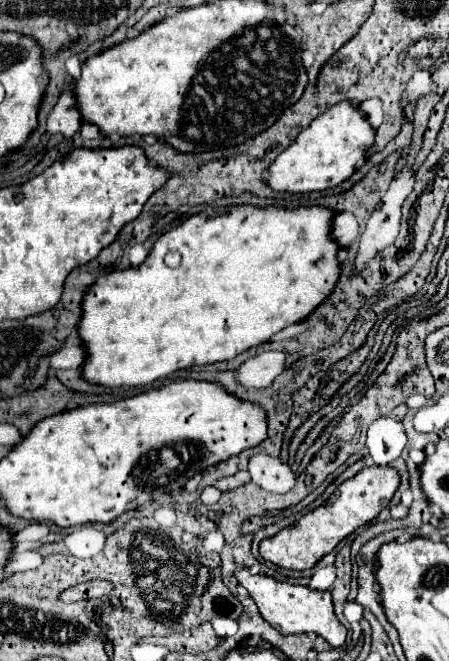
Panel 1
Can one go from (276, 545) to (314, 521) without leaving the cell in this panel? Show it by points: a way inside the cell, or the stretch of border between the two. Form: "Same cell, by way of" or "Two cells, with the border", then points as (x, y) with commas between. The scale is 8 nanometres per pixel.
Same cell, by way of (285, 543)

